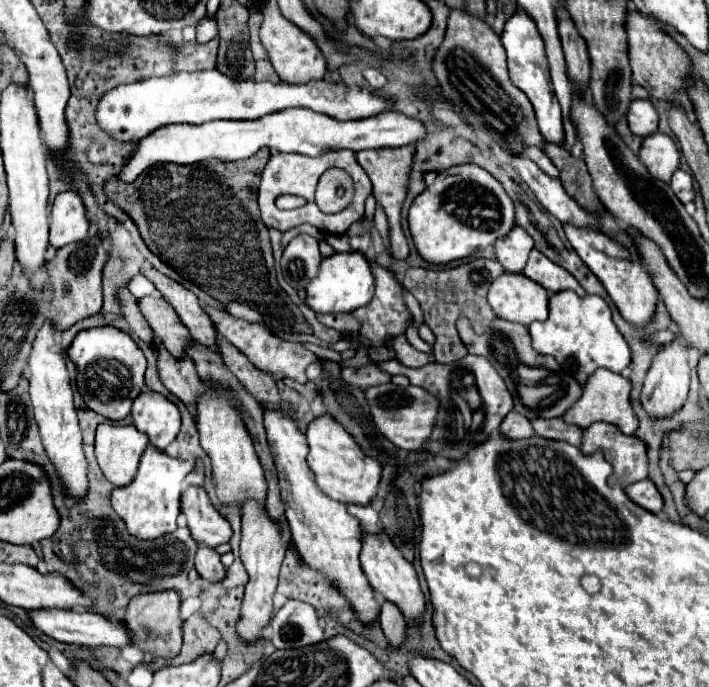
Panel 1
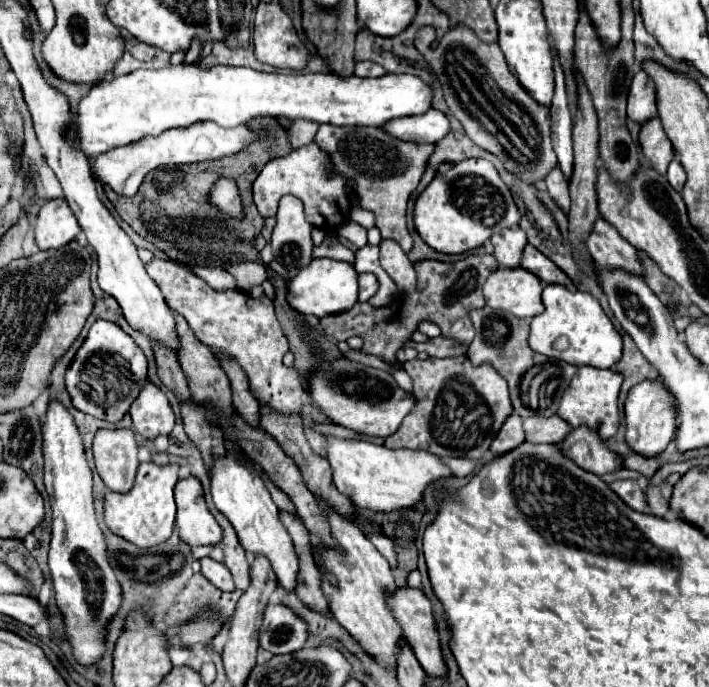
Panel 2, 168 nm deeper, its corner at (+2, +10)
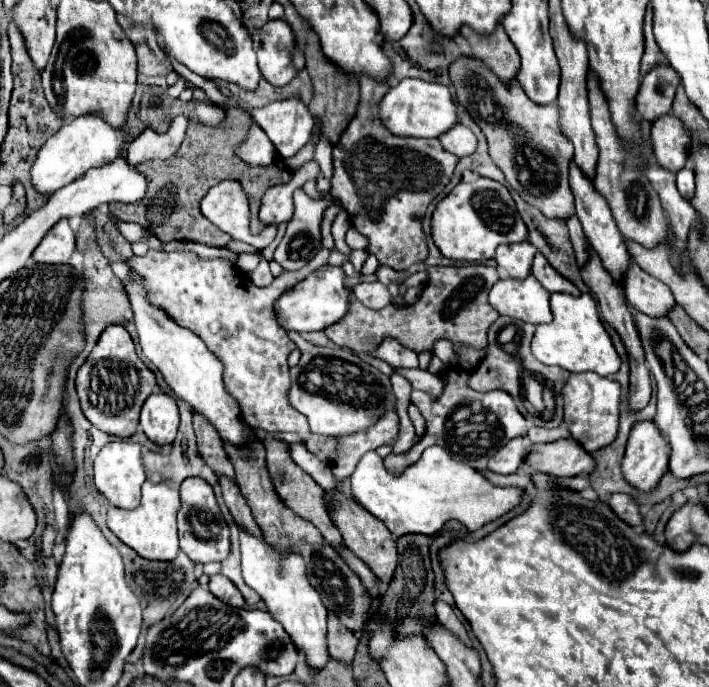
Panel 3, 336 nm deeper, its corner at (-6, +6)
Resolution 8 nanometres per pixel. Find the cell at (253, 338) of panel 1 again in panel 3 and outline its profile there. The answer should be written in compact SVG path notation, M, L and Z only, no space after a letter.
M321 248L321 252L309 260L309 264L297 272L283 272L273 280L271 286L267 288L257 288L245 274L241 274L235 266L231 266L225 260L201 260L191 252L155 252L149 250L143 258L133 256L129 260L129 268L139 272L145 278L145 284L151 294L151 302L161 306L177 324L193 330L205 346L221 360L223 364L223 380L225 380L225 390L239 400L241 404L241 414L245 422L251 428L263 428L267 432L297 432L303 440L309 438L309 422L301 412L297 412L289 404L289 366L287 366L287 356L293 352L297 346L293 340L289 340L287 332L277 324L277 312L273 312L275 300L279 296L305 280L311 272L327 264L331 250Z

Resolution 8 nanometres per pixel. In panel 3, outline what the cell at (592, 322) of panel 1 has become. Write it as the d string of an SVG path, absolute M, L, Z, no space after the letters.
M563 292L551 294L551 312L553 312L553 322L541 324L535 330L531 350L533 356L547 364L547 366L561 366L569 372L597 372L599 376L611 376L619 370L621 358L611 342L609 332L605 330L597 304L591 294L581 294L581 296L565 296Z

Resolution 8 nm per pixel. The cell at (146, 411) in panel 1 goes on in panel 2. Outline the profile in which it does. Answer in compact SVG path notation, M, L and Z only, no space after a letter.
M151 382L145 384L137 400L133 402L129 414L133 418L135 430L147 440L169 434L173 430L175 414L171 410L171 404L167 396Z

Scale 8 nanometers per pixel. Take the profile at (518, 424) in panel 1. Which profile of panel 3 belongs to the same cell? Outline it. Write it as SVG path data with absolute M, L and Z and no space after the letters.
M517 436L513 440L509 440L509 444L505 444L491 460L489 460L489 470L499 472L499 474L513 474L517 472L517 468L521 466L521 462L525 460L527 454L527 446L525 446L525 438Z

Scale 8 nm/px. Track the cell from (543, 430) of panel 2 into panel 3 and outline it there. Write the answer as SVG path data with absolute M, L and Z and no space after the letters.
M561 424L561 426L557 426L557 428L551 428L551 430L533 426L533 428L527 432L527 440L529 440L531 444L555 442L555 440L559 440L559 438L569 438L569 430L565 428L565 424Z

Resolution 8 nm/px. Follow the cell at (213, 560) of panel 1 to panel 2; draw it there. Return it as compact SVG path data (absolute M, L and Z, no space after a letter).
M203 558L201 560L201 574L221 592L233 592L235 590L231 572L221 562L215 562L211 558Z

